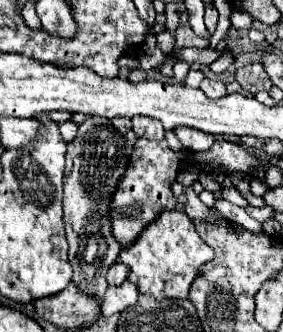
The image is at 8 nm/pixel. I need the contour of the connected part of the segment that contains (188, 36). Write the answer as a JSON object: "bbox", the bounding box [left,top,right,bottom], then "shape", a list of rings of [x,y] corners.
{"bbox":[175,25,210,51],"shape":[[[179,25],[177,27],[177,37],[175,37],[175,51],[183,47],[206,48],[210,44],[210,37],[197,37],[189,25]]]}

